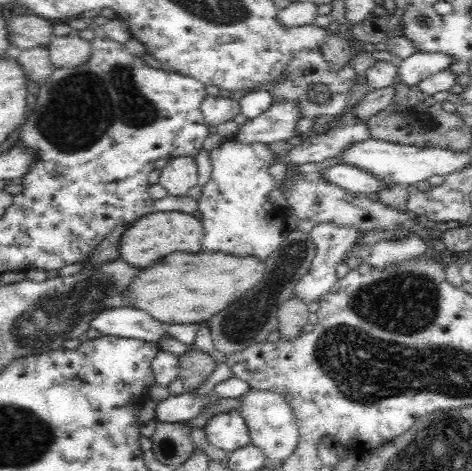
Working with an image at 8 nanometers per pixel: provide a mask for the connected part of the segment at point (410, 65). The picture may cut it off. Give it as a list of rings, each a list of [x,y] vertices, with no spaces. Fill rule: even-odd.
[[[416,52],[414,54],[411,54],[408,58],[405,58],[404,60],[397,61],[397,76],[396,76],[396,82],[394,82],[394,85],[397,83],[397,80],[401,82],[401,84],[405,84],[406,86],[417,86],[417,84],[425,78],[428,78],[429,76],[432,76],[433,74],[436,74],[437,72],[440,72],[441,70],[444,70],[448,68],[453,62],[453,58],[451,56],[448,56],[447,54],[442,54],[441,52],[428,52],[428,54],[422,54],[421,52]]]

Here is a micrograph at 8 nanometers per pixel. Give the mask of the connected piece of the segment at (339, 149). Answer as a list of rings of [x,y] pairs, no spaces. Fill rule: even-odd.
[[[350,124],[341,128],[320,133],[298,146],[291,146],[288,152],[276,156],[276,164],[286,165],[318,164],[328,158],[340,156],[350,144],[362,142],[370,137],[368,127],[363,124]]]

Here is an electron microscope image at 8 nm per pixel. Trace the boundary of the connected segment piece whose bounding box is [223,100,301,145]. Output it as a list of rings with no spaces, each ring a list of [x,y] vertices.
[[[276,102],[270,105],[266,112],[252,120],[246,121],[238,128],[238,132],[229,138],[226,137],[223,143],[234,141],[242,144],[259,143],[270,145],[277,142],[287,142],[295,136],[295,128],[300,120],[300,107],[297,102]]]

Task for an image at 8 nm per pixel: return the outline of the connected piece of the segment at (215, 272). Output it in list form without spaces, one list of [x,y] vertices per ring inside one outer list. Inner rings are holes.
[[[172,252],[144,268],[127,288],[131,307],[168,324],[196,324],[208,320],[262,280],[266,262],[256,256],[238,257],[220,252]]]

